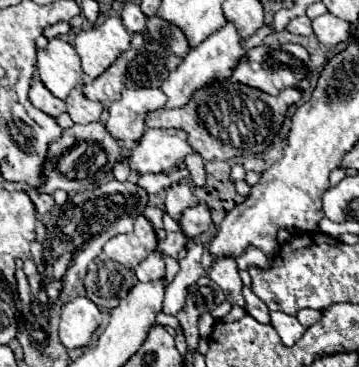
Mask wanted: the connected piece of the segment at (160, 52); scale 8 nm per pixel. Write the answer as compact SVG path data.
M151 16L147 20L147 30L141 34L133 34L131 48L125 50L99 78L91 80L89 84L83 84L81 90L89 100L109 104L113 100L119 100L123 88L145 88L145 86L159 88L169 76L169 72L173 72L181 64L187 50L189 50L189 44L177 26L167 24L159 16Z

